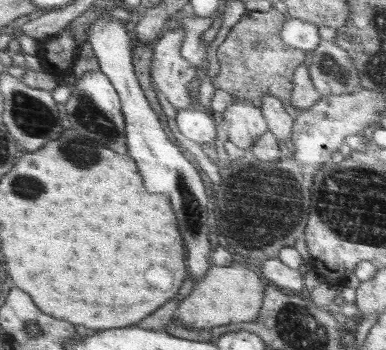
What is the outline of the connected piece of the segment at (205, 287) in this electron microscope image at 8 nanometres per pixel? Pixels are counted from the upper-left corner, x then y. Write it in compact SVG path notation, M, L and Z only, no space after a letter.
M212 266L204 279L200 279L186 300L178 306L174 319L188 328L212 329L231 322L254 322L263 307L264 282L246 266Z

